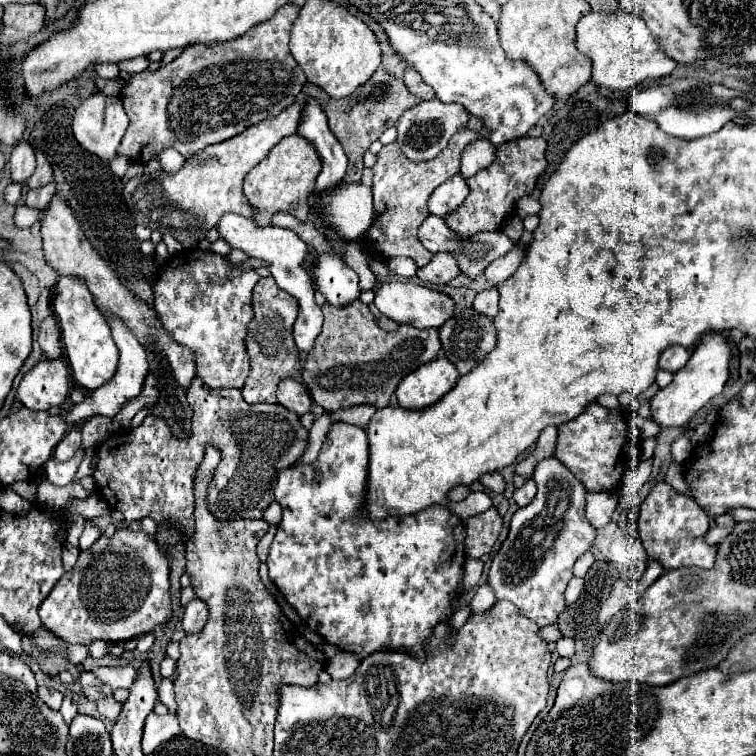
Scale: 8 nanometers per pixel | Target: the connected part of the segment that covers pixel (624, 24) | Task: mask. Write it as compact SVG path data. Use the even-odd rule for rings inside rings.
M588 12L576 24L578 50L588 56L594 64L592 80L596 86L606 86L610 90L626 90L634 84L656 84L662 76L670 74L676 68L676 60L660 50L658 38L648 30L646 22L640 16L630 12Z

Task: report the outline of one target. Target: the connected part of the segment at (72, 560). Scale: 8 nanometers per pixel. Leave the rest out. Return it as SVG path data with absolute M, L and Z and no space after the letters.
M66 542L62 550L62 561L65 572L69 572L77 562L79 556L79 549Z

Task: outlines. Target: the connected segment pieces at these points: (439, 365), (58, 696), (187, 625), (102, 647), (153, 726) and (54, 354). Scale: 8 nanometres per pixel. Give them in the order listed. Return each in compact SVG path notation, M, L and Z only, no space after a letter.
M436 358L422 364L402 380L396 388L398 404L408 410L420 410L438 402L446 392L454 388L458 370L446 358Z
M40 686L38 688L40 690L40 698L42 698L42 702L48 706L48 708L52 708L52 710L58 710L60 708L60 704L62 704L62 692L58 692L58 690L50 690L50 688L46 688L46 686Z
M194 598L188 606L186 606L186 612L184 612L184 618L182 618L182 628L186 634L198 634L204 624L208 620L208 608L202 600Z
M102 640L92 642L92 646L90 646L90 656L92 656L92 658L106 658L106 656L110 656L110 644L106 644L106 642L102 642Z
M154 712L146 718L146 726L144 726L144 738L142 738L142 750L144 754L154 752L156 746L160 746L166 740L172 740L176 736L180 736L182 730L178 726L178 720L174 714L166 714L166 716L156 716Z
M48 316L42 324L40 324L40 332L38 332L38 344L44 352L46 358L60 358L62 356L62 344L60 344L60 330L56 324L54 316Z

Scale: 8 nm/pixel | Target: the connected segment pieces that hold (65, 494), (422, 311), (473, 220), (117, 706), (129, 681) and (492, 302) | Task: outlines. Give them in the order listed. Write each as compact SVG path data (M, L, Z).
M48 480L42 482L42 488L38 488L38 502L50 510L60 510L70 498L88 498L88 490L80 482L72 482L70 486L54 486Z
M400 280L384 282L376 290L374 304L384 316L392 318L398 324L412 324L414 328L440 328L454 314L454 302L450 296L430 290L426 286L418 286L414 282L400 282Z
M528 136L498 146L496 160L488 168L482 168L480 172L476 172L472 178L466 180L470 194L466 196L462 206L444 216L448 228L454 230L462 240L472 238L478 232L498 230L504 224L504 220L514 214L520 196L528 196L534 190L536 180L546 168L544 150L546 150L544 138L528 138Z
M110 694L110 696L102 696L102 698L98 698L98 712L100 712L100 716L104 716L104 718L108 718L108 720L112 720L112 722L116 722L118 720L118 714L122 712L122 702L116 702L114 700L114 696Z
M128 664L128 666L116 666L116 668L98 668L98 678L104 680L112 690L116 688L130 688L138 676L138 670Z
M496 286L486 288L486 290L476 294L474 310L482 312L482 314L486 314L490 318L494 318L498 314L498 290L496 290Z

